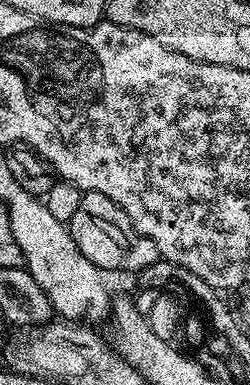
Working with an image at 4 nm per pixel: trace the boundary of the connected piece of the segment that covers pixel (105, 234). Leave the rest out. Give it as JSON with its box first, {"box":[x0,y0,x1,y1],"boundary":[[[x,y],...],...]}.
{"box":[70,192,161,274],"boundary":[[[83,192],[81,203],[73,214],[70,225],[73,242],[77,242],[77,250],[89,258],[89,262],[96,264],[104,273],[135,272],[142,274],[153,262],[161,259],[157,245],[149,242],[145,234],[141,234],[129,222],[125,210],[117,206],[105,194]]]}

